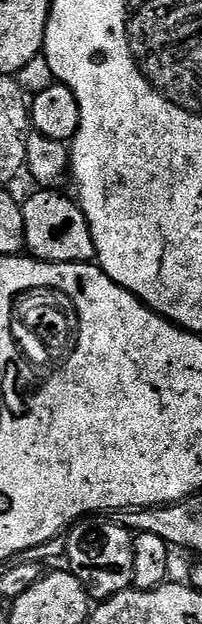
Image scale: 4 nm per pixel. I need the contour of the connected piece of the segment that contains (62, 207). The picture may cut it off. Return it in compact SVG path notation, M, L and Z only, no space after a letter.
M36 191L28 198L23 198L24 222L26 223L26 249L31 256L38 261L53 261L54 263L92 263L96 261L96 248L94 247L94 235L88 226L86 215L75 200L72 201L60 191Z

